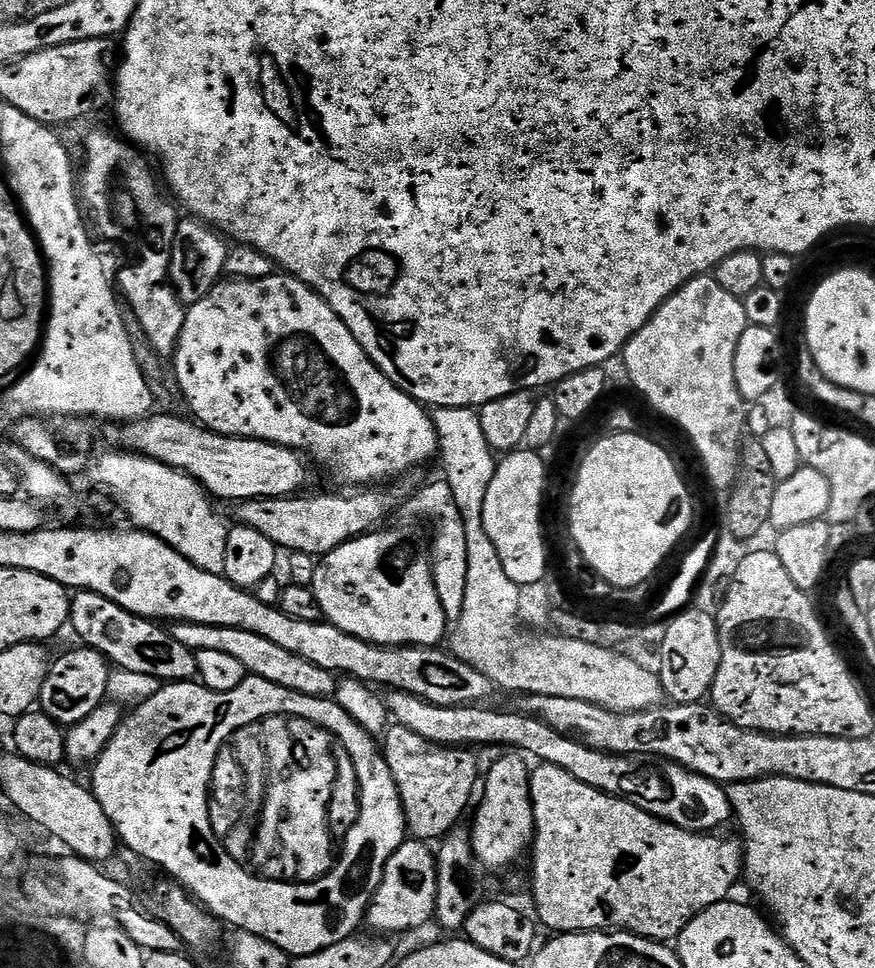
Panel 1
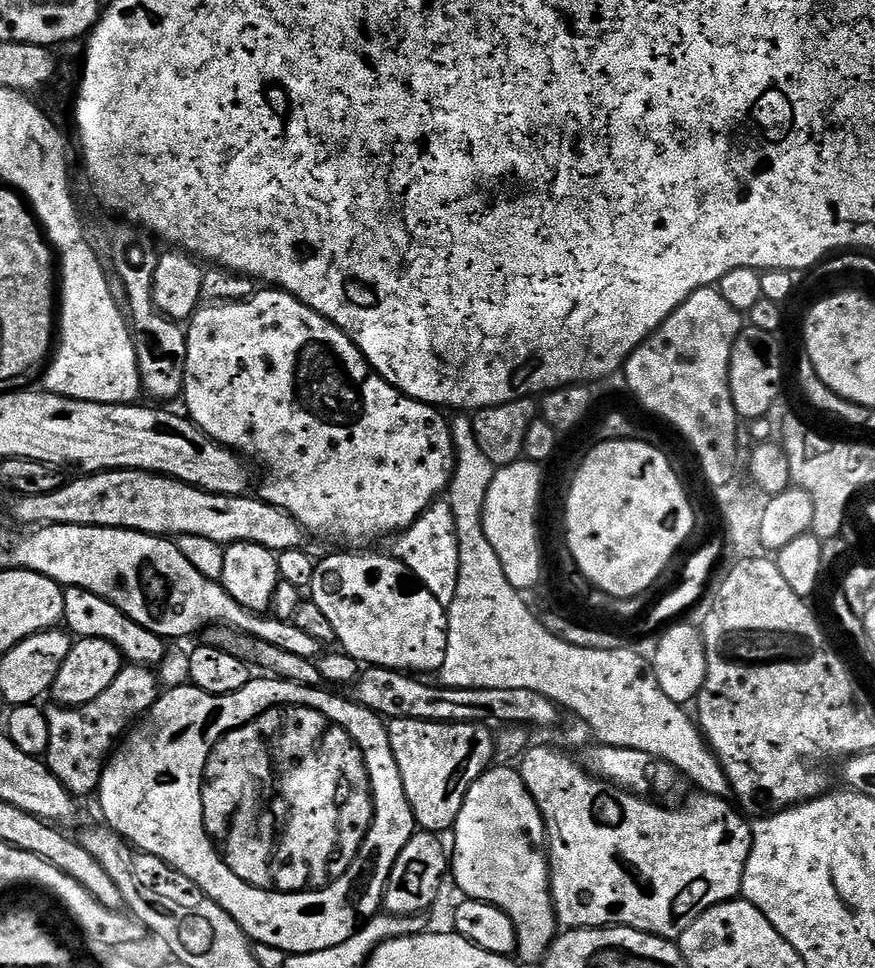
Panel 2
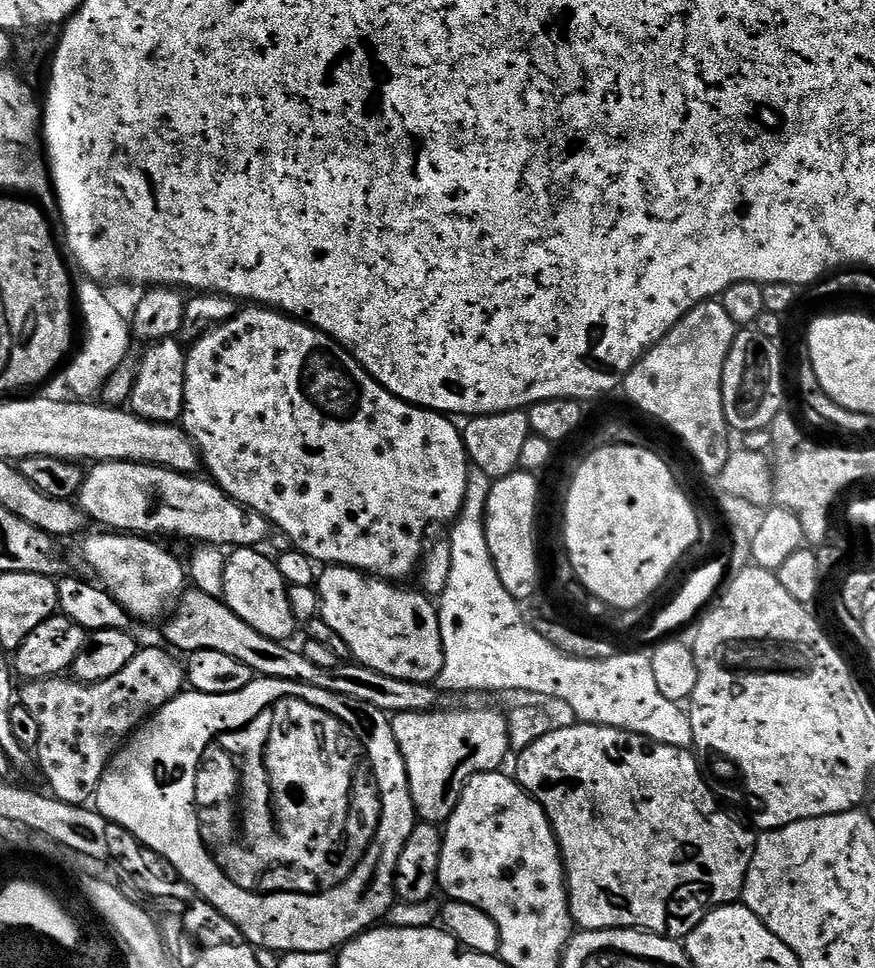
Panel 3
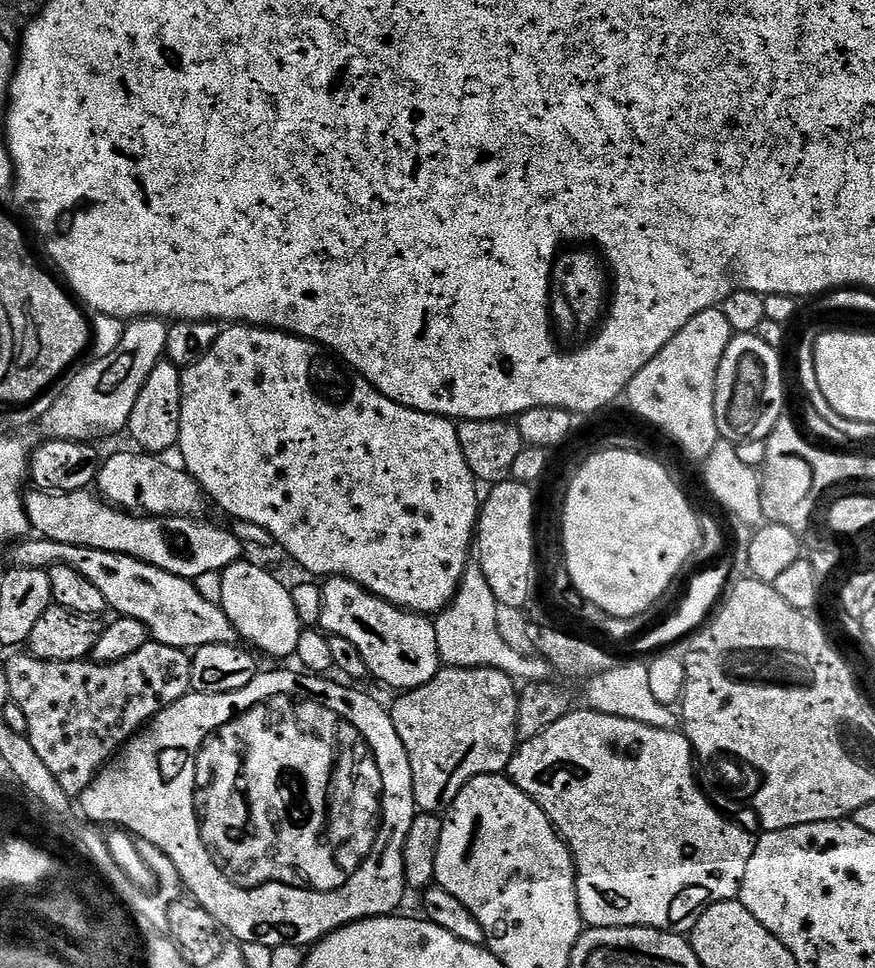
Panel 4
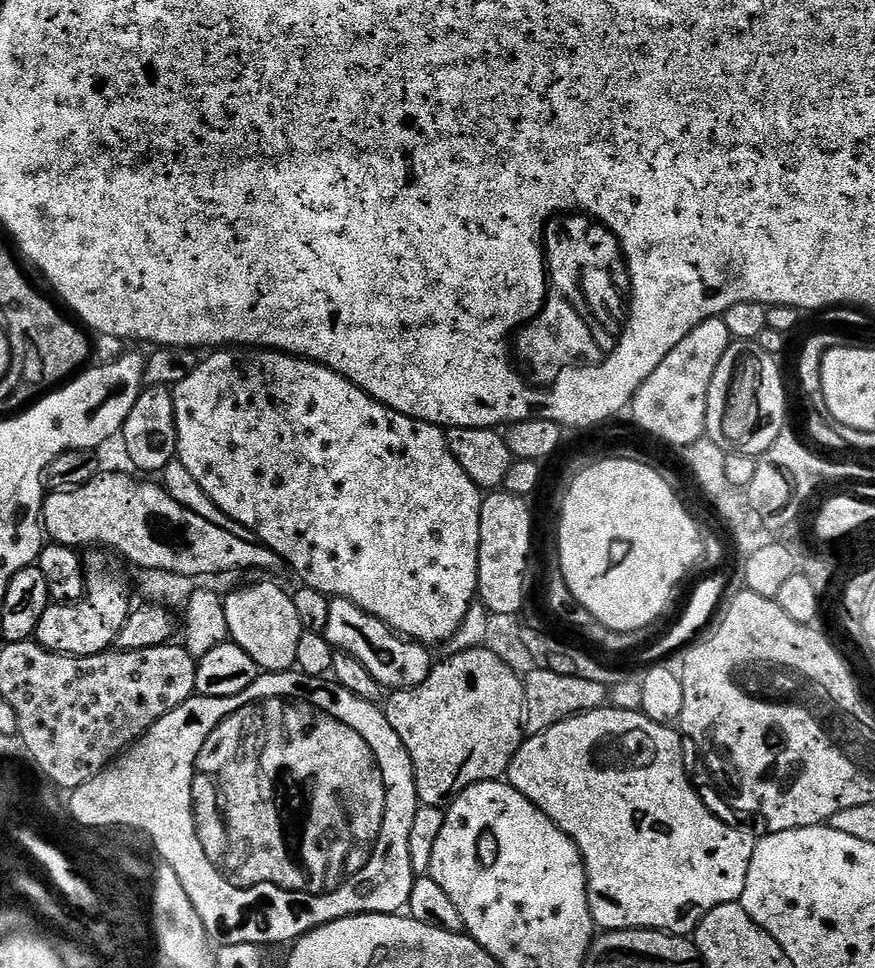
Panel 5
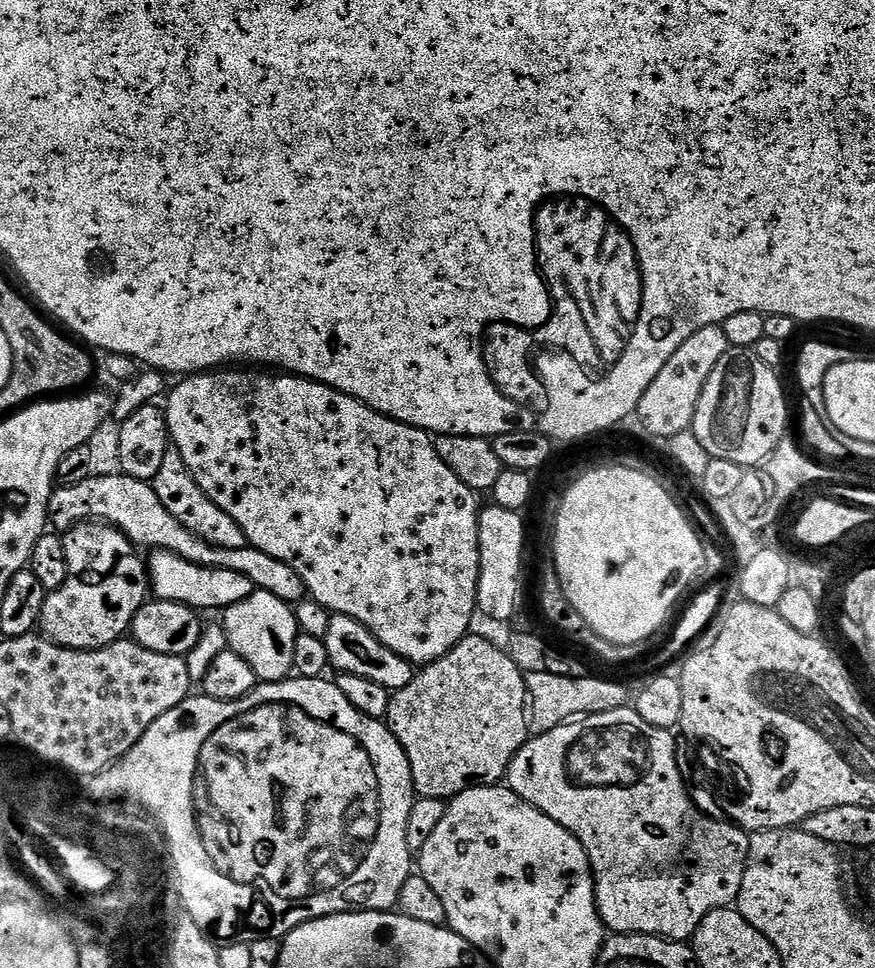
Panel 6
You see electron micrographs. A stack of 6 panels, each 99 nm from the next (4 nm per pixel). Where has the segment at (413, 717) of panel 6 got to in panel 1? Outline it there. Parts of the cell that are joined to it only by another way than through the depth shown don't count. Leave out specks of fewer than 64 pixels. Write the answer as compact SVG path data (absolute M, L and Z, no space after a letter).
M399 726L389 727L382 737L384 761L390 766L390 774L398 786L400 801L404 807L407 831L415 839L425 842L439 841L457 827L460 815L472 800L472 791L478 788L476 756L464 746L435 744L414 730Z

